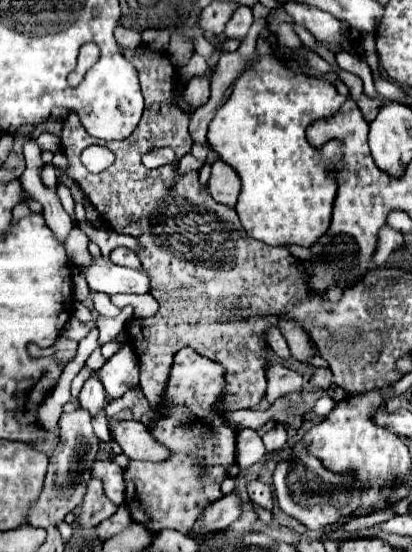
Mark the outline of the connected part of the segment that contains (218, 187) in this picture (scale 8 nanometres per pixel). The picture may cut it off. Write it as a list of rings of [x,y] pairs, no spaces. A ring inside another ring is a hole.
[[[217,160],[213,164],[207,188],[209,188],[209,194],[217,202],[229,208],[235,208],[239,192],[241,192],[241,184],[237,184],[237,172],[229,164],[225,164],[223,160]]]

